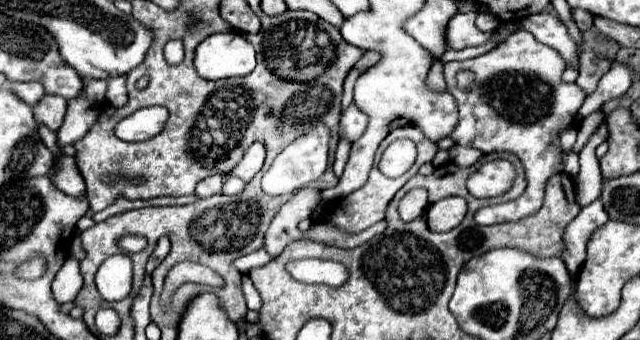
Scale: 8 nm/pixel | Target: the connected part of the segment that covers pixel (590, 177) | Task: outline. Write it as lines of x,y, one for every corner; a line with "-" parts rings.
603,120
599,124
599,128
593,132
591,140
579,152
581,172
575,178
575,186
577,186
577,202
581,207
591,204
593,200
597,200
601,196
603,176
599,170
599,160
595,156
595,148
605,140
607,140
607,124

